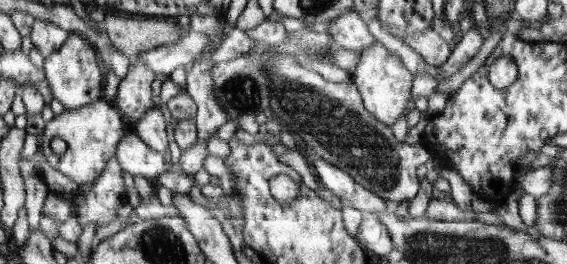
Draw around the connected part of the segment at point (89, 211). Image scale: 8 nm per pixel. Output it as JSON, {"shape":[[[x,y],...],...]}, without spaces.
{"shape":[[[112,159],[89,190],[82,191],[79,185],[77,192],[57,195],[69,203],[71,215],[76,217],[82,228],[91,223],[95,223],[96,229],[100,228],[117,219],[118,208],[128,204],[122,172],[118,160]]]}

